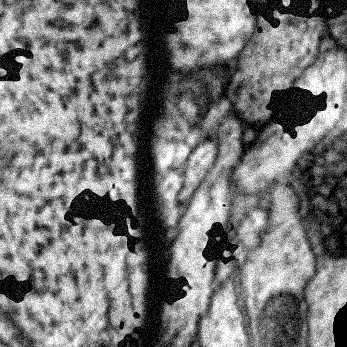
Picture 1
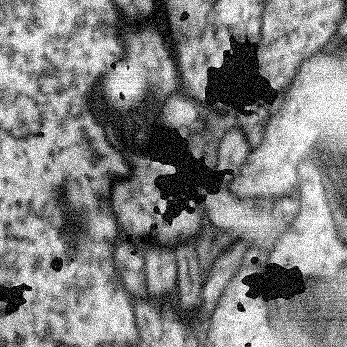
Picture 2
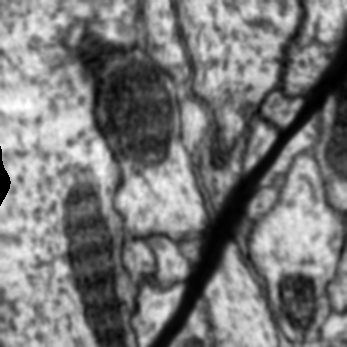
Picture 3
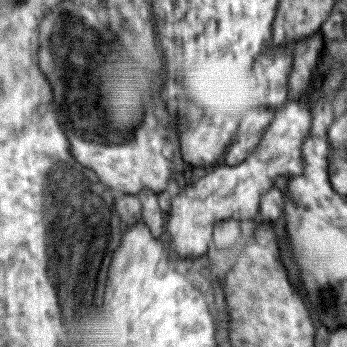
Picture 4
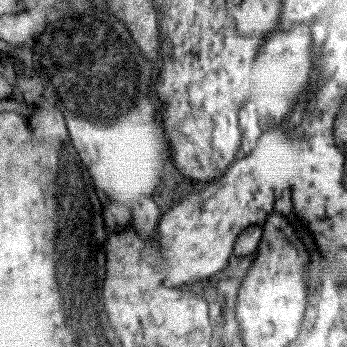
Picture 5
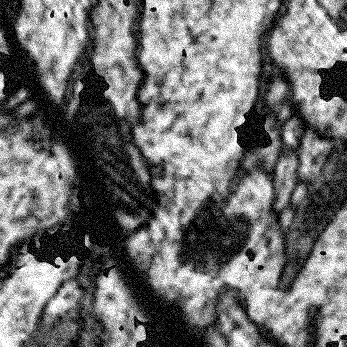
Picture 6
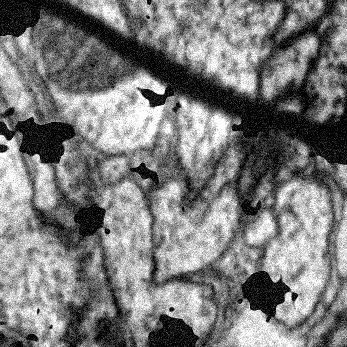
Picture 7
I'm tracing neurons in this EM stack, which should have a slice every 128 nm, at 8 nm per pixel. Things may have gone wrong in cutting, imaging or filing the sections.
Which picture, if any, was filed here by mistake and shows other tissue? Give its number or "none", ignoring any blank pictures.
6

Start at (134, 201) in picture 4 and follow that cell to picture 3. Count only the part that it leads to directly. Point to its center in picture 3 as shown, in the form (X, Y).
(137, 258)

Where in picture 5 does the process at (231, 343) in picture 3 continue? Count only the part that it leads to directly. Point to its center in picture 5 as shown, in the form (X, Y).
(272, 300)

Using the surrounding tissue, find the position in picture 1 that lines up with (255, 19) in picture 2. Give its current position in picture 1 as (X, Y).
(237, 11)

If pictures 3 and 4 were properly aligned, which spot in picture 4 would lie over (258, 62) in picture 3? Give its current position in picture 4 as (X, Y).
(237, 49)

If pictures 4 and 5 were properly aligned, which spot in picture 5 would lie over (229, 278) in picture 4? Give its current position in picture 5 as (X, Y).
(236, 284)

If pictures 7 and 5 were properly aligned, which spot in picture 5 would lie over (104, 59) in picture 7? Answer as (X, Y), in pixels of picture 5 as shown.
(99, 83)

